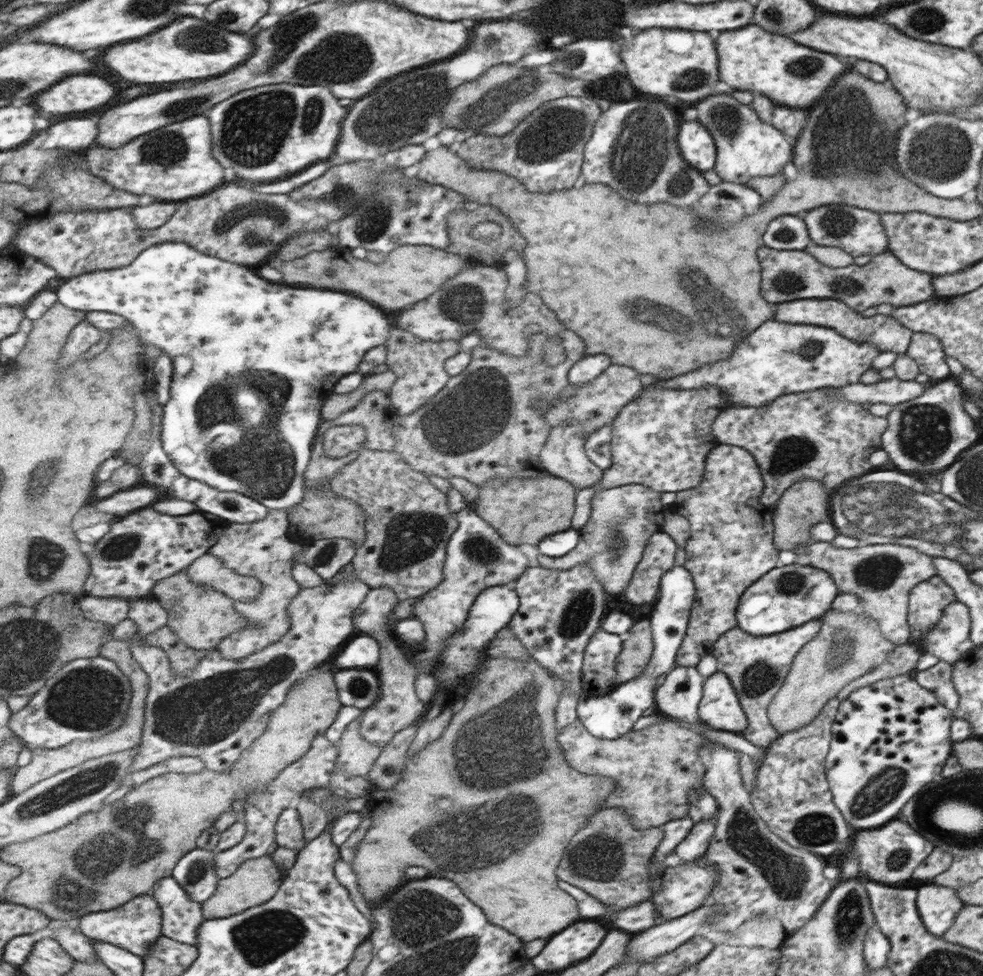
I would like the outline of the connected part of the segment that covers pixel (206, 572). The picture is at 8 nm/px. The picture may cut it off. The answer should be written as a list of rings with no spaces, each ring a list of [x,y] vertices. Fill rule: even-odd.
[[[211,552],[199,558],[189,569],[196,584],[208,584],[235,601],[254,602],[263,592],[263,583],[253,576],[238,574]]]

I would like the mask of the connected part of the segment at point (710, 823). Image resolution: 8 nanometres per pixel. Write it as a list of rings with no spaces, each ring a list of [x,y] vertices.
[[[715,818],[694,824],[688,836],[678,843],[675,853],[681,862],[692,862],[707,851],[715,833]]]

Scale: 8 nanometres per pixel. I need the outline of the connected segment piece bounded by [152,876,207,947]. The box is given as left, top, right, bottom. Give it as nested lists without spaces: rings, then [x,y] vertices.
[[[173,876],[163,878],[152,891],[164,911],[163,934],[184,944],[199,946],[199,930],[207,920],[202,902],[191,899],[186,888]]]

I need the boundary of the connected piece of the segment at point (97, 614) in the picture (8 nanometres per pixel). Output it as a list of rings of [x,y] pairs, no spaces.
[[[85,595],[81,604],[92,620],[118,626],[130,619],[131,602],[124,598],[96,598]]]

